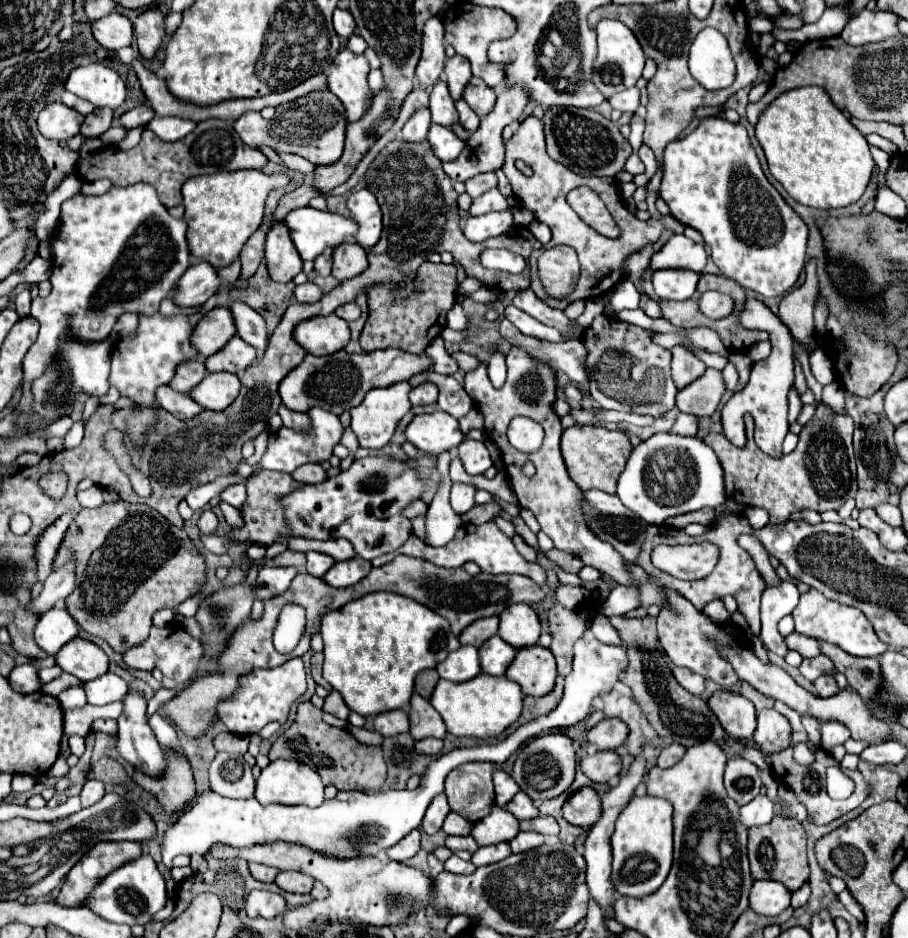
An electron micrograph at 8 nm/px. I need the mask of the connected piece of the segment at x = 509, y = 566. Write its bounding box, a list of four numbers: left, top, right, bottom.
[371,522,547,586]

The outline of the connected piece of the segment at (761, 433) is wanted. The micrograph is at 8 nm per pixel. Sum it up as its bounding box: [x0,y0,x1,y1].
[721,296,793,458]

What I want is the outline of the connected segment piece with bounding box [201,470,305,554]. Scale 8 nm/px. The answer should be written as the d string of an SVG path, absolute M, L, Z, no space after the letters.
M259 470L255 476L249 478L247 484L247 502L241 506L241 516L243 516L243 526L235 526L231 532L227 532L225 536L215 536L215 534L201 534L201 540L205 544L207 550L215 552L215 554L227 554L229 548L237 542L247 542L247 544L263 544L263 546L271 546L277 538L285 536L291 538L291 530L287 530L287 520L283 518L283 506L281 500L303 488L305 484L295 482L289 474L283 472L273 472L273 470Z

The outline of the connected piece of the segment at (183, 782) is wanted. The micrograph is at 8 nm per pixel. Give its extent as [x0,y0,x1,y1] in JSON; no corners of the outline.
[133,750,195,812]

